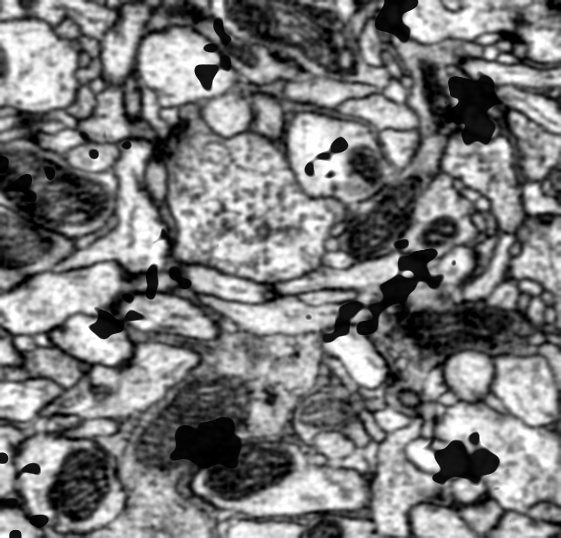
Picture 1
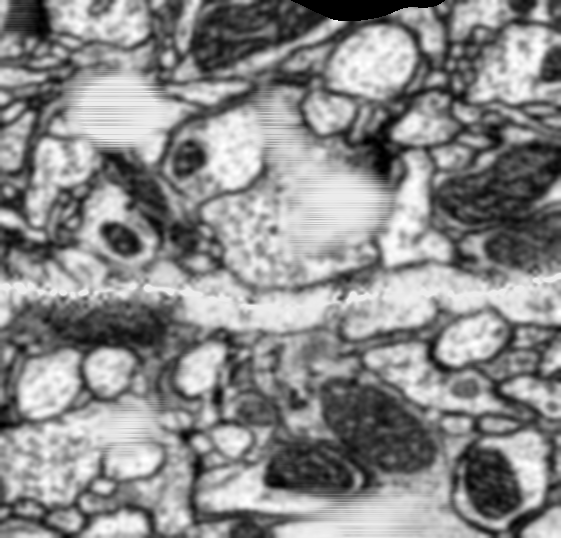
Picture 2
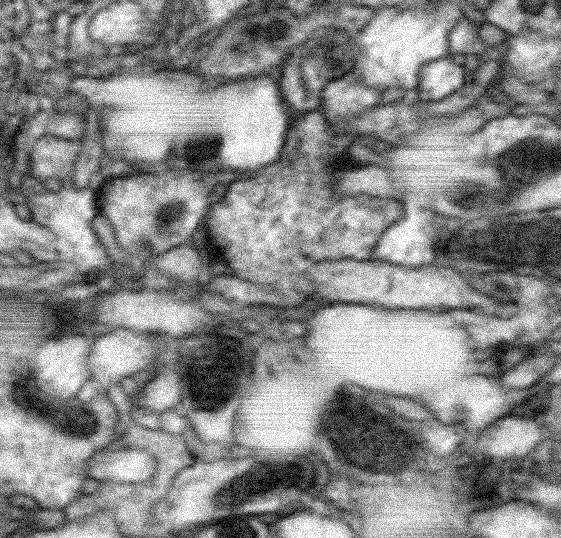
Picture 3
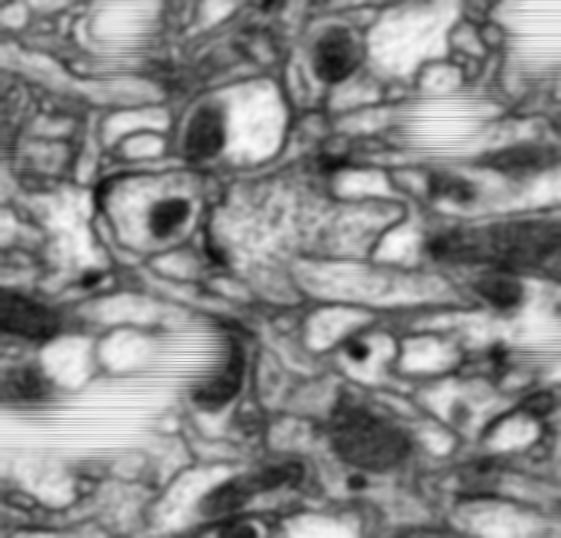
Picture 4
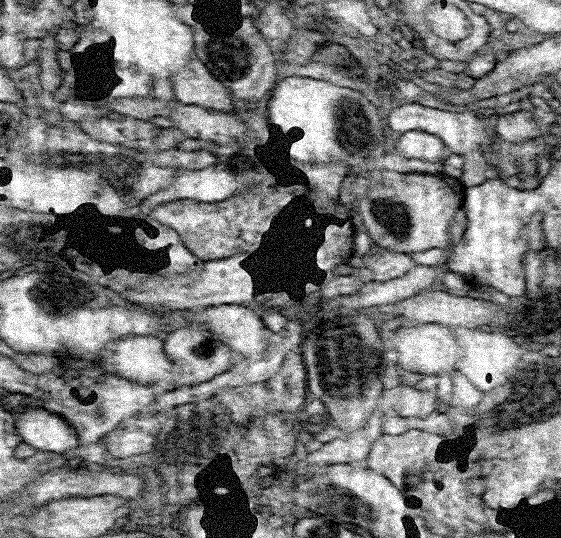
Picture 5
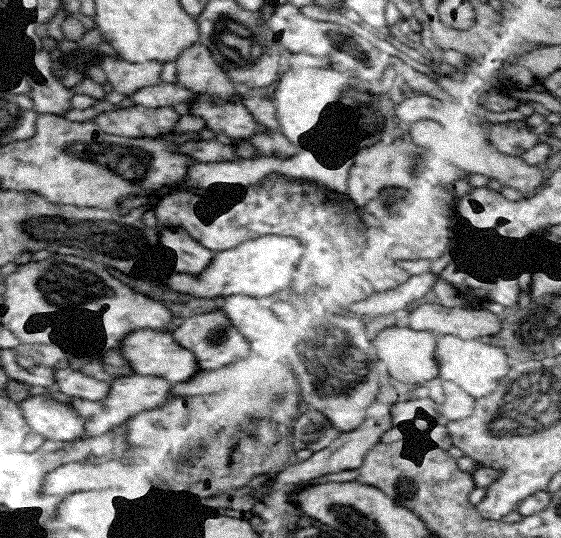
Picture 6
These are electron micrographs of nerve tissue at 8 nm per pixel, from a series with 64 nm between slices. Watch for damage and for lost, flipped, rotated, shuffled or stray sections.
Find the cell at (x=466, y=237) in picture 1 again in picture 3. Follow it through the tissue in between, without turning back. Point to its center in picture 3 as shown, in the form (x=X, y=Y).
(x=151, y=215)

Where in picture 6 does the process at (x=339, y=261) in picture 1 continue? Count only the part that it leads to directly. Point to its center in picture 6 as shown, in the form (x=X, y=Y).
(x=386, y=277)

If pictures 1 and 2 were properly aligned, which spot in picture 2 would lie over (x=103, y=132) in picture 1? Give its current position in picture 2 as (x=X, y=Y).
(x=447, y=133)

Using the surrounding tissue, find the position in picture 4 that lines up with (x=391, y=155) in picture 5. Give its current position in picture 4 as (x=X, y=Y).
(x=169, y=155)

